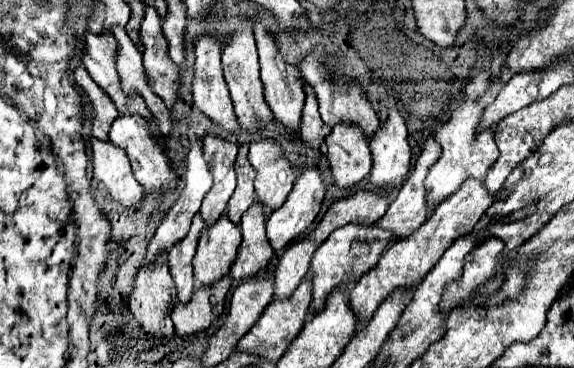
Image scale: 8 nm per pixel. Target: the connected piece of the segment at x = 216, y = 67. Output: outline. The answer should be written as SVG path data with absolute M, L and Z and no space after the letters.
M200 34L194 40L194 80L192 80L192 96L194 106L224 126L228 132L236 132L240 126L232 112L232 100L228 96L228 88L222 78L222 62L220 62L220 42L212 34Z

